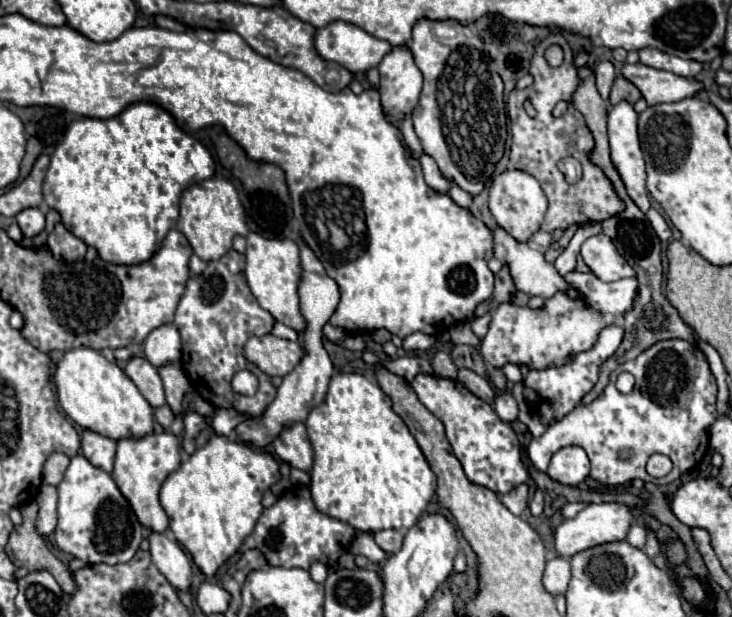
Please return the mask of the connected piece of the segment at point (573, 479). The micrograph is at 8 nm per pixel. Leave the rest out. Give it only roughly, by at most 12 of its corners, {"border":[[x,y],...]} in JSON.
{"border":[[582,447],[552,455],[546,473],[564,485],[578,485],[590,473]]}

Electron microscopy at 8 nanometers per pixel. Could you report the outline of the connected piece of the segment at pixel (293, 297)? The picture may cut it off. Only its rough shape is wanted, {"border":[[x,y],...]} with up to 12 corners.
{"border":[[246,237],[258,305],[302,333],[300,257],[292,239]]}

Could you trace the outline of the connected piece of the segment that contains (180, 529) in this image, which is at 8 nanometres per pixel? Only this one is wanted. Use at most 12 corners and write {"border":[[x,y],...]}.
{"border":[[214,431],[168,475],[176,541],[212,577],[278,481],[268,451]]}

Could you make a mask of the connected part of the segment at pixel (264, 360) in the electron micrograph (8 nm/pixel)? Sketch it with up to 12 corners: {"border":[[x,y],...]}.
{"border":[[250,337],[244,355],[266,375],[284,377],[304,351],[294,341]]}

